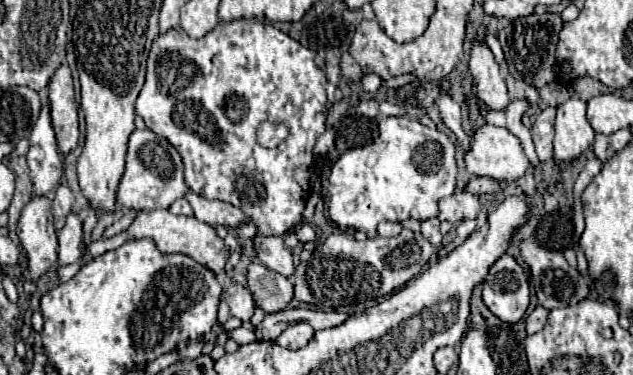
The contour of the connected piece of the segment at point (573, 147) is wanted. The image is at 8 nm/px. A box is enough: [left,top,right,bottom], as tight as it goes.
[554,97,594,163]

